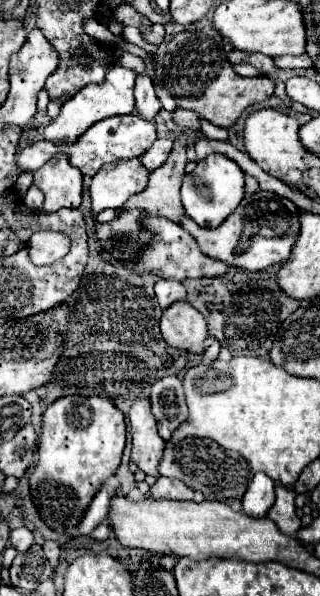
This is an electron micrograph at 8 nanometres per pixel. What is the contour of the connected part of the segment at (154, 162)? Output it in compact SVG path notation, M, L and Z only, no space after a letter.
M157 138L155 144L147 152L143 152L143 156L139 156L139 160L143 162L145 168L149 168L149 172L153 172L155 168L159 168L167 160L167 156L171 152L171 146L173 146L171 140Z

